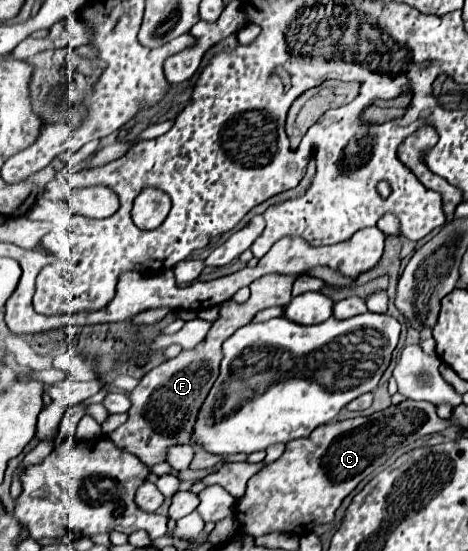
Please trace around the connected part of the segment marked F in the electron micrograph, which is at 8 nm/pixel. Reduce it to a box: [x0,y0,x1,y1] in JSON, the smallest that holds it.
[109,275,295,467]

